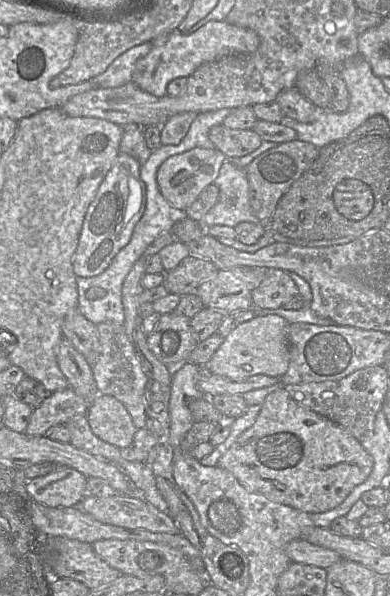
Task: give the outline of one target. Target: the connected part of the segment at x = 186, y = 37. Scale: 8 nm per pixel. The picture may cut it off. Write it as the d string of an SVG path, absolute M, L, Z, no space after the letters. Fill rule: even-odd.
M209 21L191 34L183 34L177 29L157 36L152 40L151 51L138 60L132 82L140 89L155 96L167 95L170 81L178 77L189 77L204 63L221 59L225 56L254 52L260 45L256 32L237 27L227 21Z

